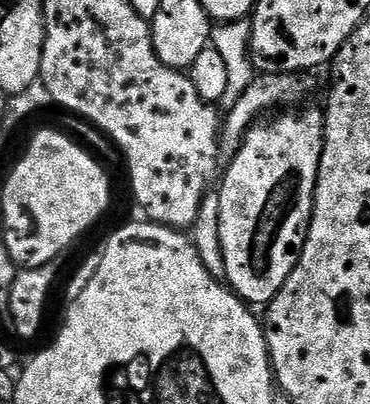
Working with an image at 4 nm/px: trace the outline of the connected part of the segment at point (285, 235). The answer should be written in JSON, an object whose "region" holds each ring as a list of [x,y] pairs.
{"region":[[[306,107],[304,110],[306,112],[301,112],[298,116],[289,116],[293,114],[281,114],[278,120],[269,120],[266,119],[264,122],[258,123],[256,126],[250,127],[249,131],[245,133],[239,147],[236,149],[237,157],[234,158],[233,161],[228,164],[223,172],[223,179],[220,181],[221,188],[219,187],[219,238],[221,239],[221,249],[223,250],[223,258],[225,259],[225,274],[224,279],[227,281],[228,287],[232,289],[232,291],[236,292],[238,296],[241,297],[242,300],[248,302],[250,305],[258,306],[257,304],[262,304],[262,306],[268,305],[270,302],[274,300],[275,297],[279,294],[279,290],[282,286],[287,282],[287,278],[290,274],[295,270],[295,266],[301,261],[301,255],[303,254],[303,250],[305,249],[305,239],[307,238],[307,234],[309,233],[309,224],[313,221],[313,199],[315,198],[315,186],[317,185],[317,175],[319,174],[319,162],[321,161],[321,155],[323,154],[323,142],[325,141],[325,114],[324,111],[320,107],[317,108],[309,108]]]}

